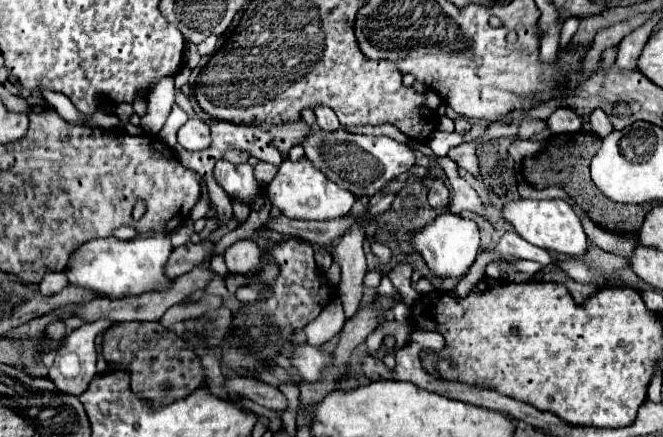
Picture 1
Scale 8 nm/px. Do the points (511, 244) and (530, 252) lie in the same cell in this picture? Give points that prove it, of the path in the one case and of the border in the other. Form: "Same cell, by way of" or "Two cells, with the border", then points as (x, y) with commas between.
Same cell, by way of (520, 244)

